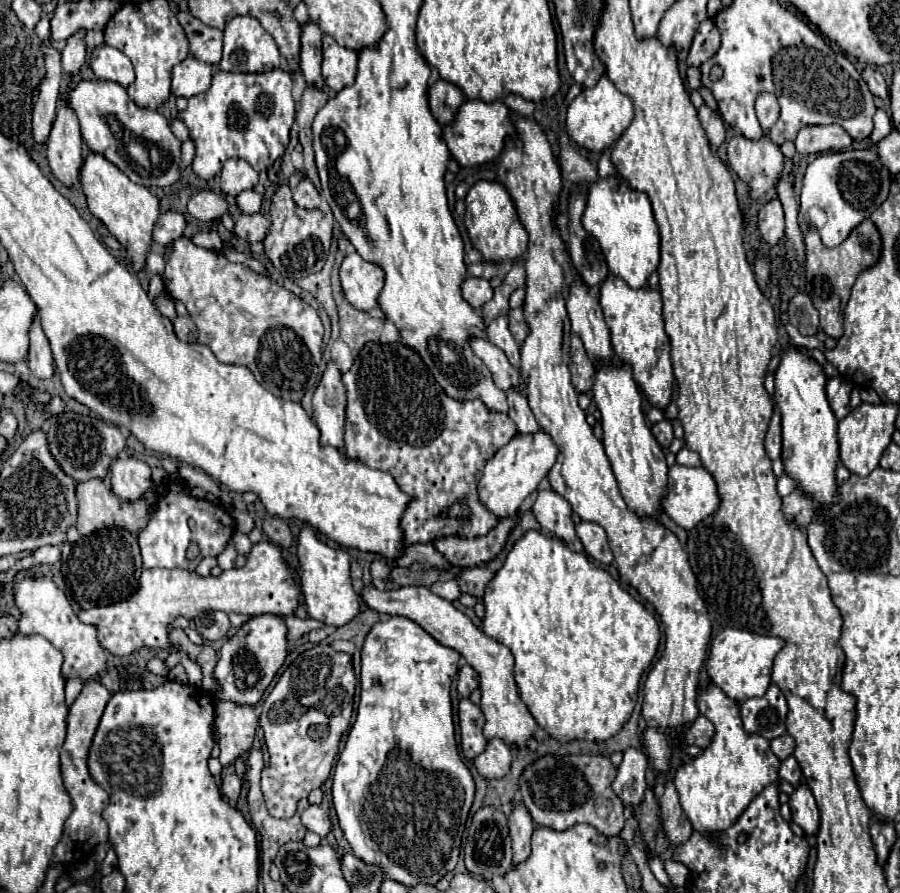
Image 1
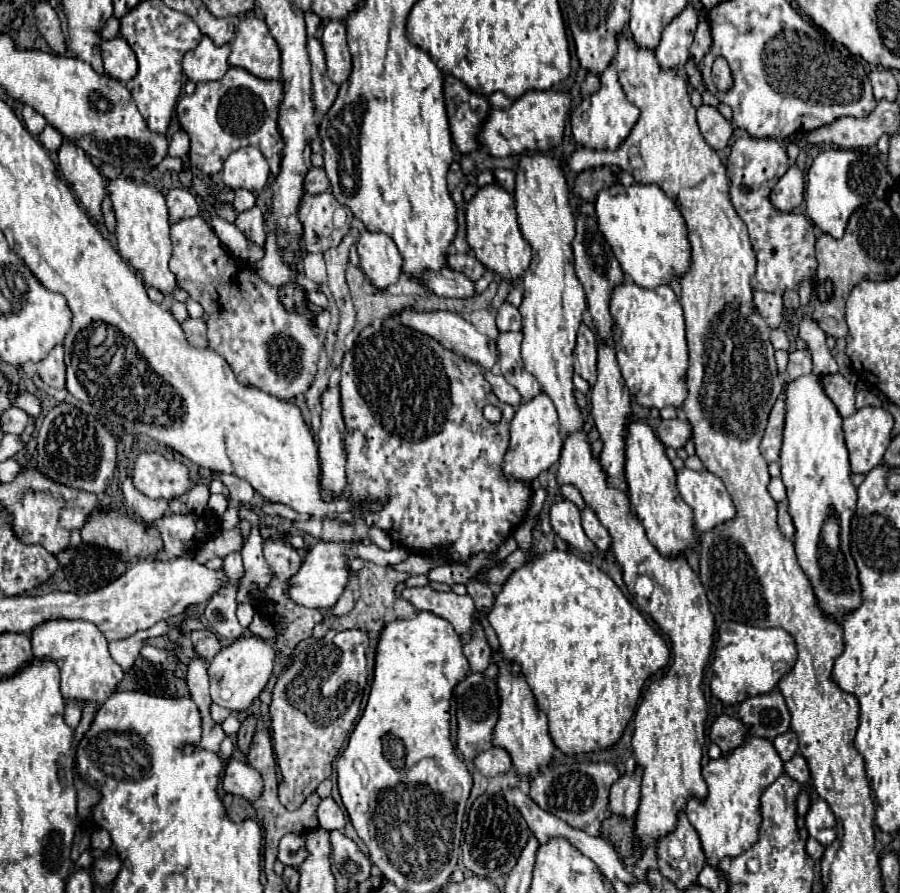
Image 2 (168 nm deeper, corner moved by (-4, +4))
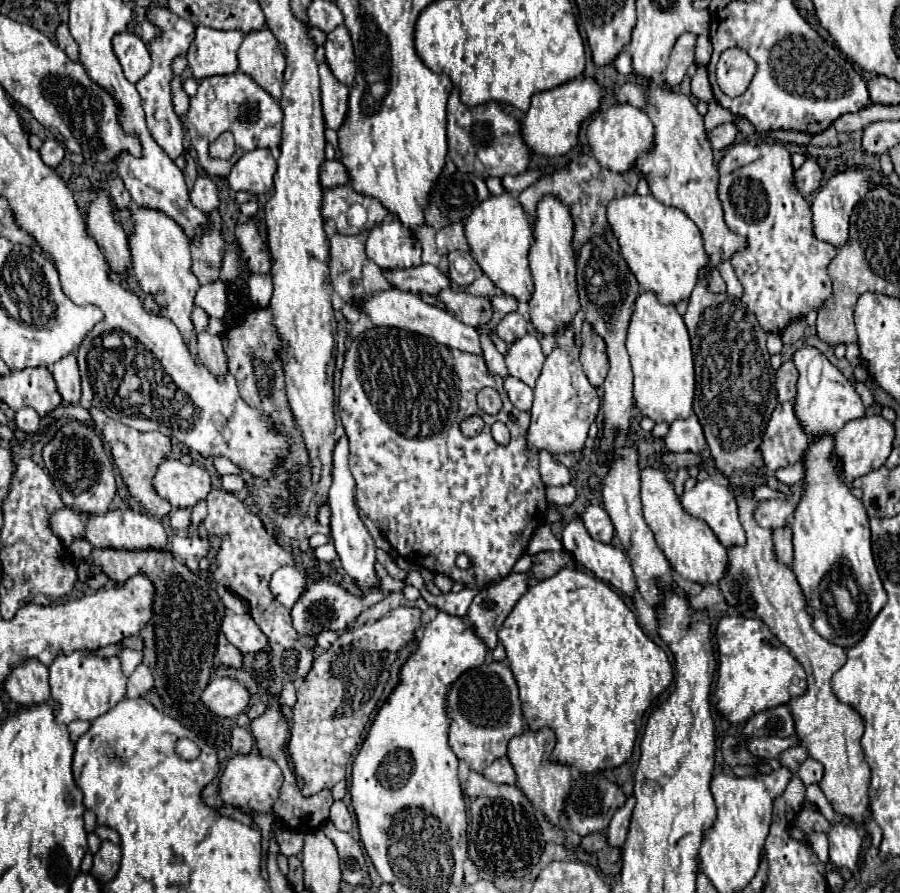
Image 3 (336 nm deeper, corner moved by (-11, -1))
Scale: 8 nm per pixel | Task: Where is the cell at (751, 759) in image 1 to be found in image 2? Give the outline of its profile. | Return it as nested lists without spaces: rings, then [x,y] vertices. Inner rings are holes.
[[[747,737],[733,755],[709,761],[703,767],[703,779],[709,787],[709,795],[703,801],[689,799],[685,813],[699,833],[701,849],[711,867],[717,869],[723,857],[737,857],[757,843],[761,825],[761,795],[779,775],[783,775],[783,771],[783,761],[773,743],[761,737]]]

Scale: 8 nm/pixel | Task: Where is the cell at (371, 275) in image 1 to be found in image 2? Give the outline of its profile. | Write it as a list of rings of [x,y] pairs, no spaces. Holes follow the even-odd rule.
[[[363,231],[357,241],[361,267],[377,289],[387,289],[401,277],[403,259],[393,239],[381,231]]]

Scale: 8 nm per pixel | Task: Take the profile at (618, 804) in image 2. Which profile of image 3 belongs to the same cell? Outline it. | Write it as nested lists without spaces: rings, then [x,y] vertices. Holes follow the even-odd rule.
[[[628,796],[626,798],[626,802],[624,802],[624,806],[620,806],[616,812],[614,812],[614,816],[612,816],[612,820],[610,820],[610,826],[608,826],[608,830],[606,830],[606,834],[608,834],[608,842],[612,844],[612,846],[618,846],[618,848],[622,848],[624,846],[624,840],[626,840],[626,834],[628,834],[628,826],[630,826],[630,814],[632,814],[632,810],[634,810],[634,796]]]

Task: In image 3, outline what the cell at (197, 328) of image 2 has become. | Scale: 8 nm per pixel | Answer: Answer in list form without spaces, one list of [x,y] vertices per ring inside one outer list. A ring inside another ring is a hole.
[[[208,332],[196,334],[196,352],[198,360],[210,368],[212,374],[224,376],[226,374],[226,356],[222,350],[220,336],[212,336]]]

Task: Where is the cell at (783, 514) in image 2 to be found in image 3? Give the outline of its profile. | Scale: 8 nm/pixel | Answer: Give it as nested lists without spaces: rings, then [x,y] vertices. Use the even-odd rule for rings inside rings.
[[[786,524],[782,528],[774,530],[774,546],[776,546],[776,554],[784,564],[792,562],[792,528]]]

